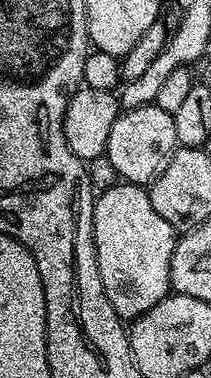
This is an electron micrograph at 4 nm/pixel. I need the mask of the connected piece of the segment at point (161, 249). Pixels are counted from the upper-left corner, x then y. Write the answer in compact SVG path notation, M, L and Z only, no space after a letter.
M114 183L95 198L92 207L92 238L96 248L98 275L114 307L114 315L131 323L163 297L169 296L171 256L178 240L172 228L150 203L143 184Z

